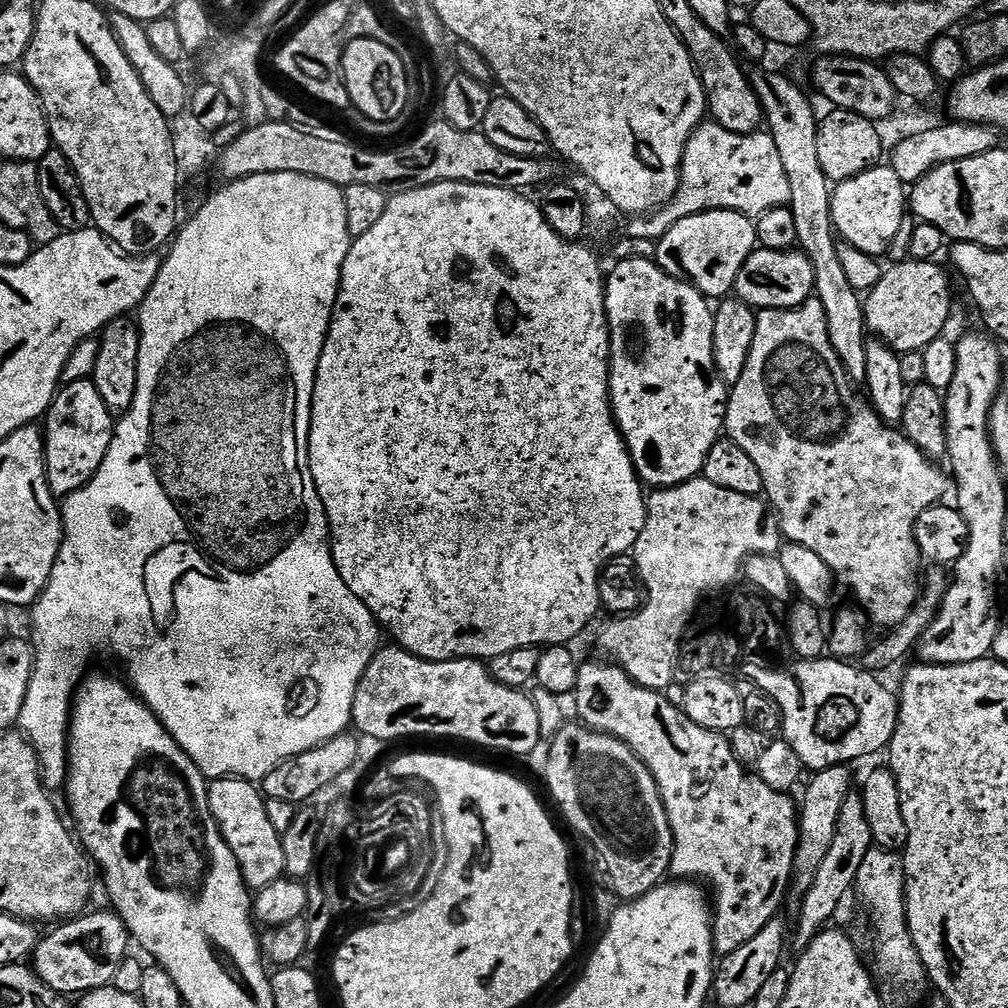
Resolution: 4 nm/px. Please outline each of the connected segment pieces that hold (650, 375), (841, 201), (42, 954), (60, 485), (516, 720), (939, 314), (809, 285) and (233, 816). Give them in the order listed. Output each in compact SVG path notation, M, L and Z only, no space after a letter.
M616 260L611 272L607 273L604 285L604 301L606 302L606 318L610 334L610 358L608 359L608 398L612 401L612 416L616 426L624 435L624 444L628 447L630 458L634 462L636 472L641 481L653 489L673 488L675 484L684 484L687 480L695 480L703 473L706 454L710 454L710 446L721 439L725 431L724 415L728 412L729 385L722 382L716 373L714 354L714 308L711 303L692 284L666 274L656 265L655 260Z
M877 166L832 188L832 227L839 239L868 256L883 257L906 215L906 185L890 166Z
M111 910L91 912L53 927L56 929L41 939L30 957L31 967L38 978L42 978L50 990L63 992L69 998L95 988L109 987L114 974L118 974L118 966L122 966L129 955L130 937L122 918Z
M91 379L64 384L52 399L46 413L48 425L43 425L44 465L52 495L63 498L82 490L98 474L114 431L114 413L102 402L102 394Z
M399 646L381 647L376 657L366 666L362 678L358 682L358 690L354 694L354 706L352 707L352 724L355 731L361 737L372 735L385 742L400 740L403 736L449 736L452 740L465 740L468 744L477 744L480 748L497 748L500 752L509 752L512 756L528 756L542 743L540 727L538 726L538 710L534 710L534 702L527 691L518 688L507 688L497 680L492 679L492 673L479 660L421 660L420 657Z
M903 260L900 264L889 263L881 271L878 282L868 289L863 297L864 322L879 343L887 344L893 352L923 352L936 339L945 335L948 315L952 312L952 292L948 289L948 276L939 268L939 263L930 260Z
M760 246L750 254L750 258L746 258L746 262L742 262L742 270L738 270L734 296L754 310L797 308L813 299L815 290L814 266L810 266L810 258L806 258L803 252Z
M213 780L208 786L208 801L222 838L226 838L226 846L230 846L234 858L238 858L242 878L249 889L259 890L270 886L270 882L278 882L285 875L286 854L282 854L282 836L274 830L266 814L261 789L250 780Z

